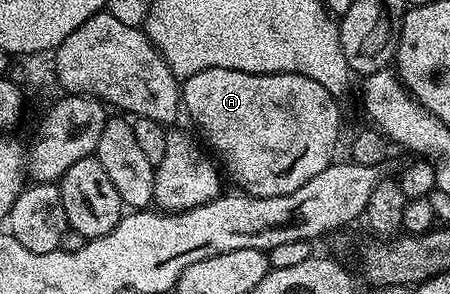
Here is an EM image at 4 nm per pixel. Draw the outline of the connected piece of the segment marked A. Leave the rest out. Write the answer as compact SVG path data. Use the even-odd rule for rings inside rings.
M210 67L182 81L183 112L200 128L203 144L220 156L218 161L227 180L232 180L236 184L233 186L249 197L290 195L290 191L298 191L298 187L310 183L318 171L333 164L335 157L332 156L340 141L340 104L322 83L297 73L247 73Z

